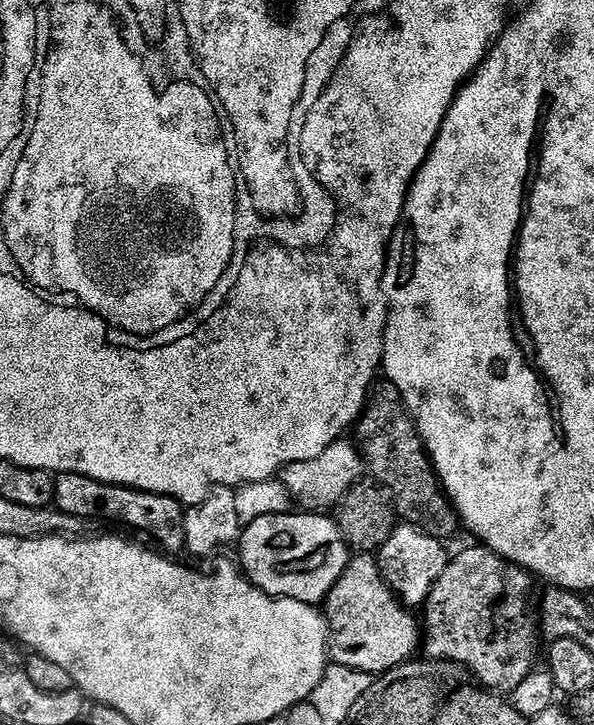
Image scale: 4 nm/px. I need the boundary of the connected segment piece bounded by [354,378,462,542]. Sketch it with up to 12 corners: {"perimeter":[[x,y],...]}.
{"perimeter":[[398,386],[373,387],[354,425],[397,517],[451,541],[460,516]]}

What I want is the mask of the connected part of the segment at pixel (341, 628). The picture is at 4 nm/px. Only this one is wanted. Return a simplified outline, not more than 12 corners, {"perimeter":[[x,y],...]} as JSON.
{"perimeter":[[372,554],[322,601],[333,665],[383,674],[417,655],[422,624]]}

